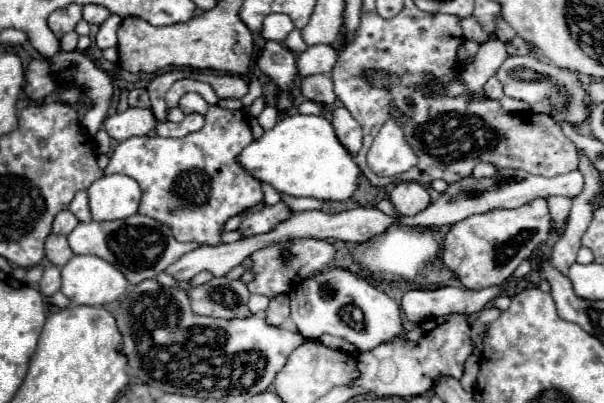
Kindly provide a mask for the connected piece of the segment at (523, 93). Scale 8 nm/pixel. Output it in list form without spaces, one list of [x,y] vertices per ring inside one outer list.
[[[508,56],[504,60],[504,64],[500,66],[500,70],[496,72],[496,78],[502,82],[506,96],[532,104],[532,112],[550,112],[552,114],[552,108],[556,108],[558,112],[554,114],[554,118],[558,122],[568,120],[572,124],[580,124],[586,120],[586,110],[588,110],[588,106],[584,106],[586,92],[578,84],[578,76],[574,72],[556,68],[550,62],[538,60],[534,56]]]

